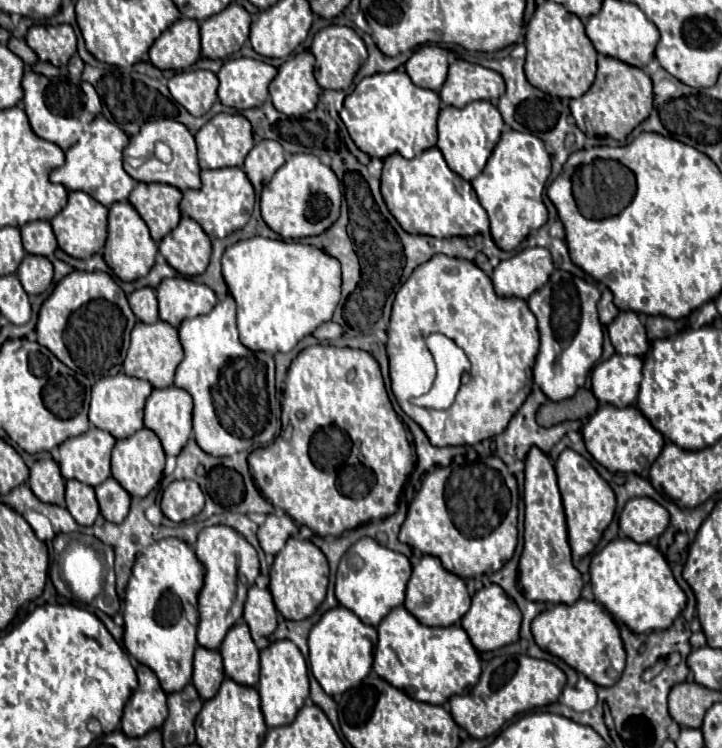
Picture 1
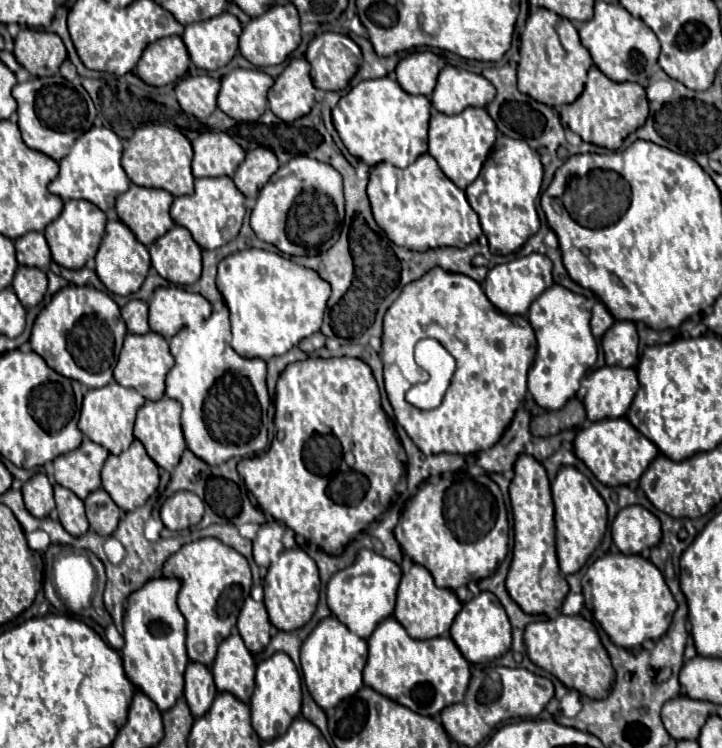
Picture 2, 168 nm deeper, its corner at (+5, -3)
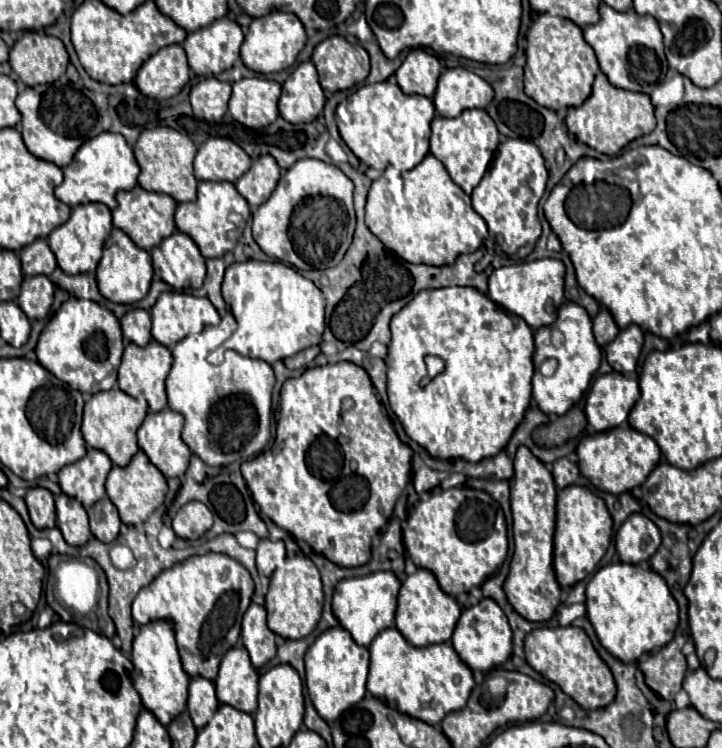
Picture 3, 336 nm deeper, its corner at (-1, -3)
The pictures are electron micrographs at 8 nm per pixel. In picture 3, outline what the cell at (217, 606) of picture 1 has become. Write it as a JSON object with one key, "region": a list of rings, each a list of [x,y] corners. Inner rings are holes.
{"region":[[[206,552],[166,568],[142,588],[132,604],[132,618],[136,624],[148,624],[158,618],[174,620],[184,670],[190,676],[202,674],[214,680],[224,652],[238,642],[240,622],[250,606],[252,594],[254,582],[250,572],[238,560],[220,552]]]}

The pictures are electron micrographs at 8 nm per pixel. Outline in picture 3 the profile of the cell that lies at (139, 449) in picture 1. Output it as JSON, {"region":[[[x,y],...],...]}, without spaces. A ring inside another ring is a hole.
{"region":[[[142,450],[136,452],[136,456],[130,460],[128,466],[124,468],[112,466],[108,480],[106,480],[106,494],[118,508],[122,522],[134,524],[134,526],[142,526],[142,522],[146,522],[146,518],[164,502],[166,490],[168,486],[166,486],[164,474],[146,458]]]}

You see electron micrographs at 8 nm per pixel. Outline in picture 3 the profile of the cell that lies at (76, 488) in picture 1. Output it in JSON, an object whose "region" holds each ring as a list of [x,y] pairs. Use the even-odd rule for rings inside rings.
{"region":[[[66,494],[56,496],[56,516],[58,516],[58,528],[62,530],[66,542],[72,546],[84,546],[92,532],[88,526],[88,516],[84,506]]]}

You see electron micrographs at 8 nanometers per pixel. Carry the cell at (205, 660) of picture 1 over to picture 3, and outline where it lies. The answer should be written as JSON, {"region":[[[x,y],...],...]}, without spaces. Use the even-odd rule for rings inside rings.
{"region":[[[194,676],[190,678],[190,692],[188,692],[188,712],[192,716],[192,722],[196,728],[206,726],[206,722],[212,718],[214,710],[218,708],[216,688],[212,680]]]}

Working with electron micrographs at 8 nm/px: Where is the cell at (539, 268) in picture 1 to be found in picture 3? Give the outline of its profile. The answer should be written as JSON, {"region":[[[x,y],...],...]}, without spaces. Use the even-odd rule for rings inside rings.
{"region":[[[542,258],[494,270],[488,278],[488,296],[504,310],[524,318],[528,326],[548,326],[554,322],[558,306],[564,302],[564,264],[554,258]]]}

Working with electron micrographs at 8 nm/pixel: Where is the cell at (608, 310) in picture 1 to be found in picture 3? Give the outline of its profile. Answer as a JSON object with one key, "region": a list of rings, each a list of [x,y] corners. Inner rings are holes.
{"region":[[[602,308],[592,322],[594,322],[594,336],[596,336],[598,346],[606,346],[608,342],[612,342],[616,338],[618,326],[606,308]]]}

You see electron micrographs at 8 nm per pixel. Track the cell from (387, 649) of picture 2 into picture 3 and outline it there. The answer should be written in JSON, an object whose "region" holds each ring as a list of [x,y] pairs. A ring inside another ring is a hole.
{"region":[[[386,628],[370,644],[370,674],[366,688],[374,698],[388,702],[396,710],[438,726],[448,712],[466,706],[474,688],[474,676],[452,644],[442,642],[416,648],[408,644],[398,628]]]}

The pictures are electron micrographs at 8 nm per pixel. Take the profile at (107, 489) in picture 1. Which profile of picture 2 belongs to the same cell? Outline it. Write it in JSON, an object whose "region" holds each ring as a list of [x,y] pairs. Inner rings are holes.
{"region":[[[96,490],[92,492],[86,500],[86,518],[90,522],[90,528],[100,534],[100,536],[110,536],[116,526],[118,526],[118,518],[120,518],[120,508],[112,502],[112,498],[108,496],[106,490]]]}

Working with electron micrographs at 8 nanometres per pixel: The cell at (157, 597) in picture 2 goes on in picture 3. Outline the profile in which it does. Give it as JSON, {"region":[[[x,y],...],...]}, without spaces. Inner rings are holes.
{"region":[[[152,620],[138,628],[138,634],[132,642],[132,664],[134,670],[130,680],[140,694],[144,708],[148,708],[164,726],[168,726],[172,718],[176,718],[186,708],[190,682],[190,676],[182,668],[172,620]]]}

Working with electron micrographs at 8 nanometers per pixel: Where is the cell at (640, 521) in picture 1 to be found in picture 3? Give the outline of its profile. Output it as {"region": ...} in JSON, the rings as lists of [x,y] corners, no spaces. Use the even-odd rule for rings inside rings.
{"region":[[[640,512],[630,514],[616,534],[616,548],[622,562],[646,562],[658,550],[660,542],[658,526]]]}

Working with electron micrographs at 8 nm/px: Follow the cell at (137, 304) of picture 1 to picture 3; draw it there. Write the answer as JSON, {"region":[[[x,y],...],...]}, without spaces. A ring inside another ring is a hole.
{"region":[[[142,308],[130,310],[130,312],[126,312],[120,318],[120,324],[122,324],[124,338],[132,340],[134,344],[146,346],[146,342],[152,340],[152,334],[150,334],[152,320],[150,320],[150,312],[148,310],[142,310]]]}

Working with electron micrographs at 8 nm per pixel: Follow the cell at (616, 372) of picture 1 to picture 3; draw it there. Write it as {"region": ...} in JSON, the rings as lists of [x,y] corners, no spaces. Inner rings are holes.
{"region":[[[620,372],[598,376],[586,398],[586,416],[590,426],[596,432],[602,432],[624,424],[638,398],[638,380]]]}

